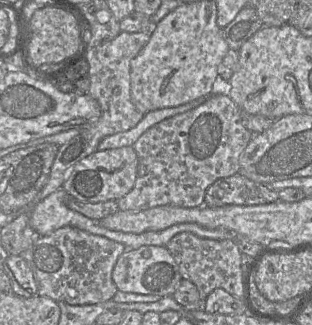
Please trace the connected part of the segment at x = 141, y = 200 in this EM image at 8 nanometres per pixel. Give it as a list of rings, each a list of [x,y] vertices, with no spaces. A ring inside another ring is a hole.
[[[209,95],[196,108],[165,119],[134,143],[138,169],[133,188],[117,200],[119,211],[157,206],[204,206],[207,188],[217,179],[239,172],[240,156],[253,138],[242,122],[242,110],[229,96]]]

